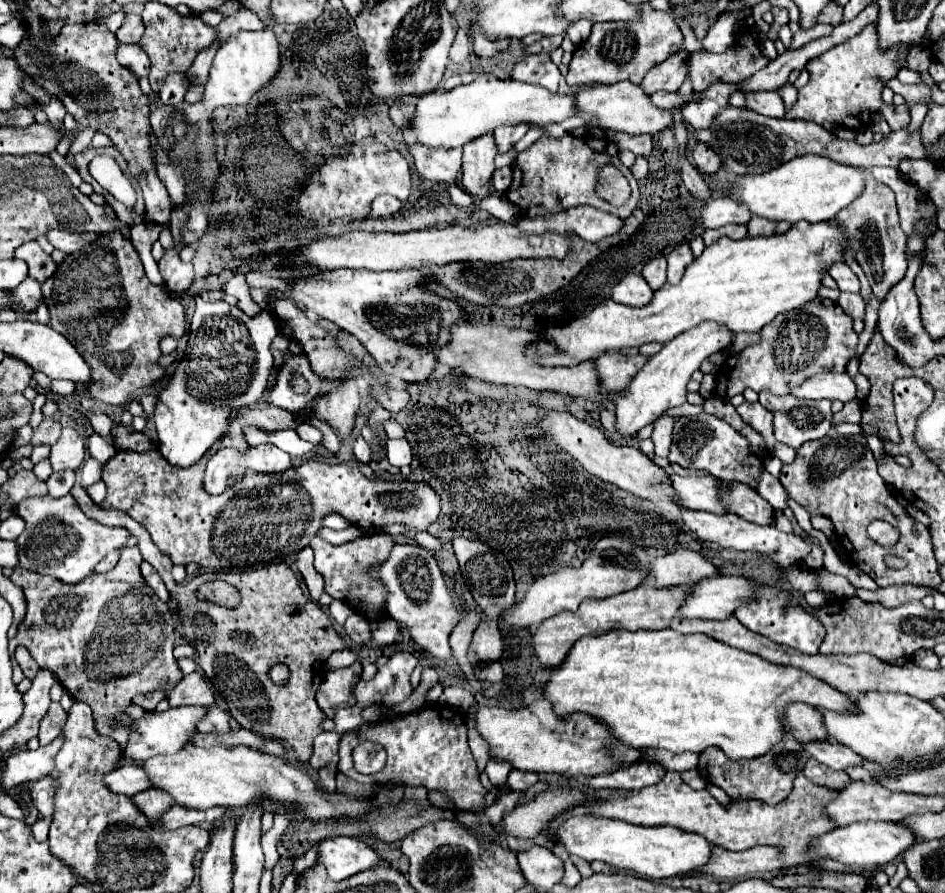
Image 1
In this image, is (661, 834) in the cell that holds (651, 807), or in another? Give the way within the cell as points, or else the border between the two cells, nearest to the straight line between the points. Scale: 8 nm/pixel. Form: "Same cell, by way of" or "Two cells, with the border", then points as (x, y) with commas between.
Two cells, with the border (614, 819), (619, 819), (636, 825), (645, 826), (671, 825), (672, 827), (678, 827), (678, 829), (696, 832), (701, 835)

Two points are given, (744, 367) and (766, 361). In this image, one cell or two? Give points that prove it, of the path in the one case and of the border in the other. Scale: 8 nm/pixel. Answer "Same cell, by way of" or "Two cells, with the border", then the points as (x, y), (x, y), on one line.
Same cell, by way of (747, 369)

